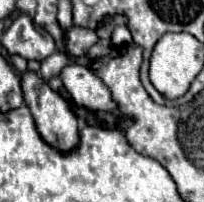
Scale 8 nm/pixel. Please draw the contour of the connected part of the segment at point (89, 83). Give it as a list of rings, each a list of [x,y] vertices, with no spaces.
[[[69,65],[61,71],[61,79],[77,105],[101,113],[113,113],[119,121],[123,121],[123,113],[119,111],[117,101],[113,101],[109,87],[91,69]]]

